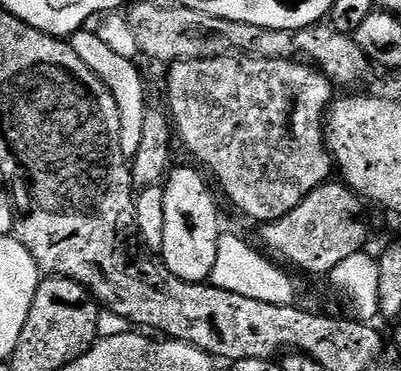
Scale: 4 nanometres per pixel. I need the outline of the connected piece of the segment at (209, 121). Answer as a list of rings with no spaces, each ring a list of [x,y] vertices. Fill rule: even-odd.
[[[234,53],[231,55],[220,55],[219,57],[215,57],[214,59],[181,59],[178,63],[172,64],[168,68],[169,71],[169,105],[173,109],[171,110],[171,119],[175,124],[176,134],[179,136],[180,142],[181,139],[185,142],[185,147],[190,151],[191,154],[194,155],[195,158],[198,159],[196,162],[200,164],[202,168],[210,167],[213,170],[213,175],[217,178],[216,186],[220,188],[222,187],[225,190],[225,195],[230,199],[231,202],[234,203],[235,206],[239,207],[249,218],[258,219],[258,224],[264,225],[267,223],[275,222],[277,219],[282,218],[285,214],[291,213],[293,209],[301,201],[303,201],[306,194],[311,192],[311,190],[315,190],[316,187],[321,184],[325,184],[330,182],[331,176],[329,174],[334,174],[335,164],[333,162],[333,156],[330,155],[328,147],[325,145],[325,116],[329,113],[329,105],[333,102],[335,98],[335,85],[332,81],[329,80],[328,76],[324,75],[318,67],[313,66],[312,62],[309,61],[298,61],[297,59],[260,59],[258,55],[250,55],[248,53]]]

